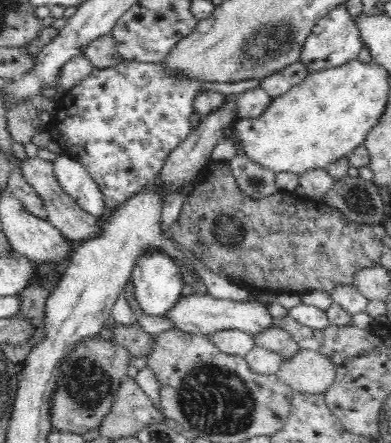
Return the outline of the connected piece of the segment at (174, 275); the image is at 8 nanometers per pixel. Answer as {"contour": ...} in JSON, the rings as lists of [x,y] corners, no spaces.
{"contour":[[[164,250],[144,252],[132,272],[132,282],[140,306],[150,316],[164,316],[182,296],[184,280],[180,262]]]}

